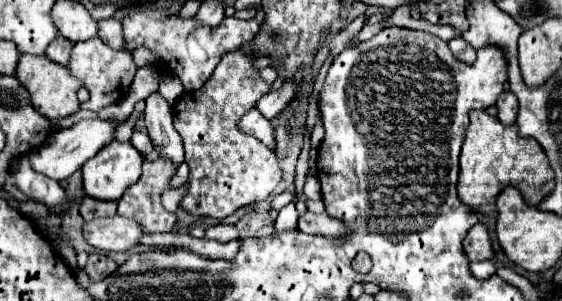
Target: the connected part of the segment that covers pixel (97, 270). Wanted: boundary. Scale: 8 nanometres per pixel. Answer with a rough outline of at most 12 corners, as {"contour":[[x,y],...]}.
{"contour":[[91,254],[85,272],[93,282],[107,278],[117,264]]}

